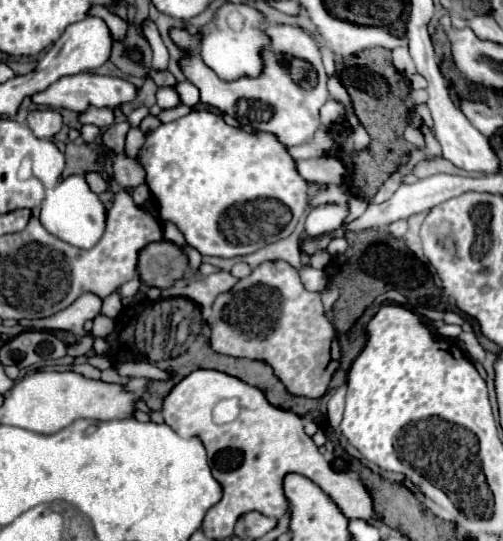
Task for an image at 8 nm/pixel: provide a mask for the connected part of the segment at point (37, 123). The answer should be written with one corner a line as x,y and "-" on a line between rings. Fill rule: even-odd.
41,109
41,111
29,111
27,125
31,127
33,135
39,139
53,139
63,127
63,119
53,109

